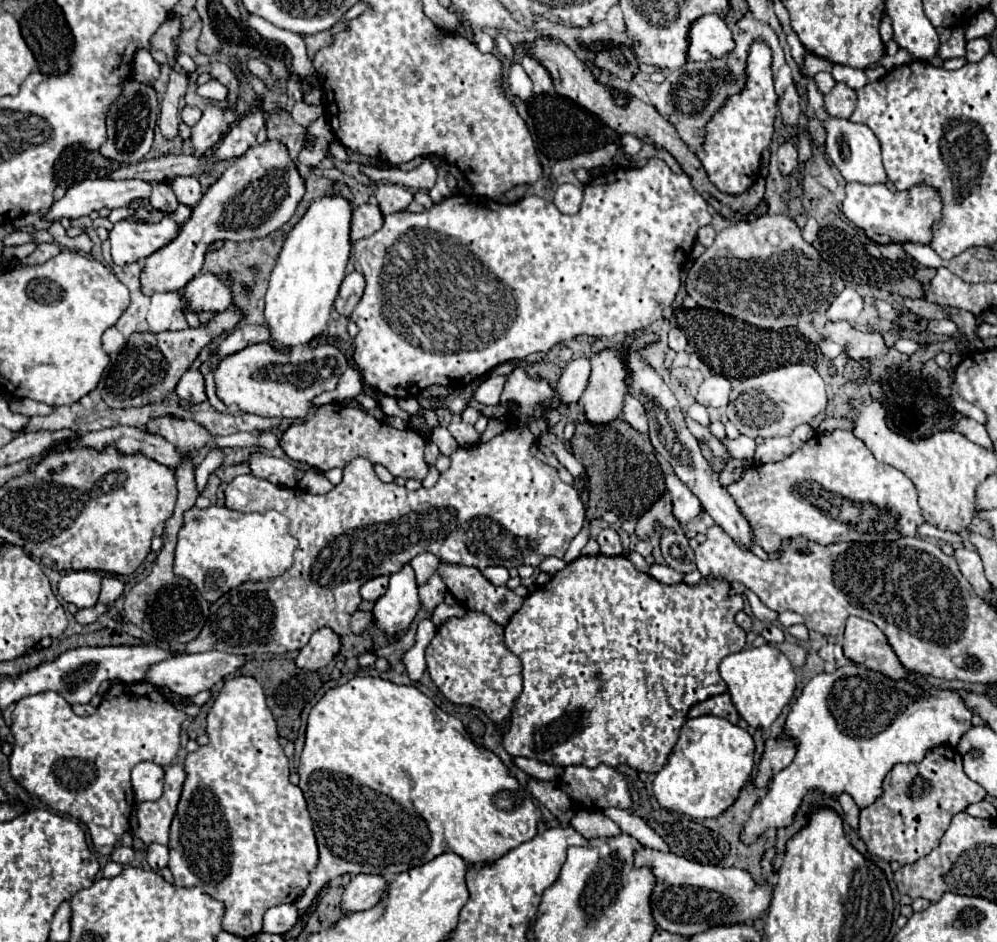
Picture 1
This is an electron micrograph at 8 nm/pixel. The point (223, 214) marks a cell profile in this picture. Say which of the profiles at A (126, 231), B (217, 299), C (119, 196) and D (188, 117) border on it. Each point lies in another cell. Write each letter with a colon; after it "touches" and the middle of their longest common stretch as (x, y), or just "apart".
A: touches (163, 245)
B: touches (191, 279)
C: apart
D: apart

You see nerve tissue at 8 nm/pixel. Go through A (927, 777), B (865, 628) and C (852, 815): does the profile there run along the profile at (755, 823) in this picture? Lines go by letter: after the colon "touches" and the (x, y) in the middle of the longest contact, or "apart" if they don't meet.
A: touches (905, 763)
B: touches (876, 670)
C: touches (851, 798)

